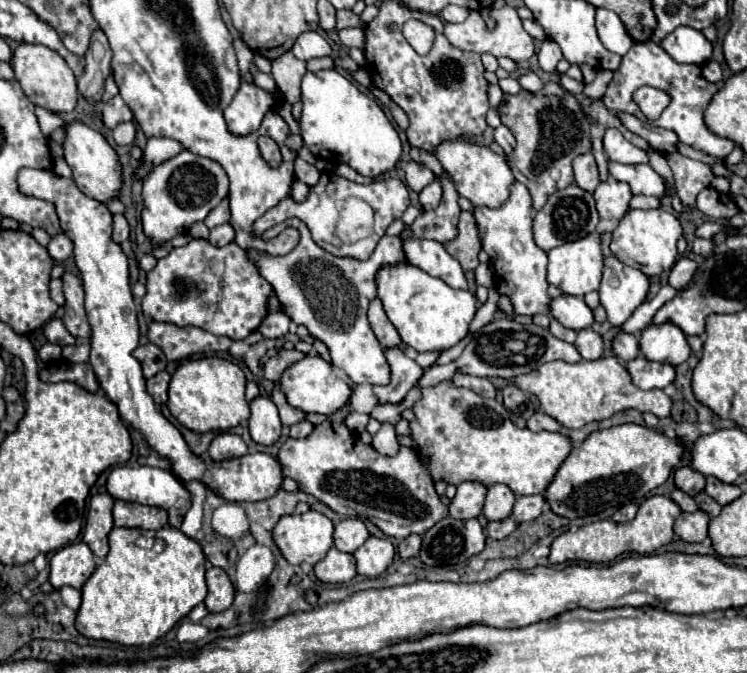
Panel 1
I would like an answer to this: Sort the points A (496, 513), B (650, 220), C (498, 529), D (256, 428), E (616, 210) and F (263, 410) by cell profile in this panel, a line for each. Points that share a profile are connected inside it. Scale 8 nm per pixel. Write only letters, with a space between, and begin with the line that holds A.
A
B
C
D F
E

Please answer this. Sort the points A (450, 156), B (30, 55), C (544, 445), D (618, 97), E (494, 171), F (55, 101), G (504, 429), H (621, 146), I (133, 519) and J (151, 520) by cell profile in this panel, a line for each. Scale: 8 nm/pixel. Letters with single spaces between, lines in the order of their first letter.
A E
B F
C G
D
H
I J

